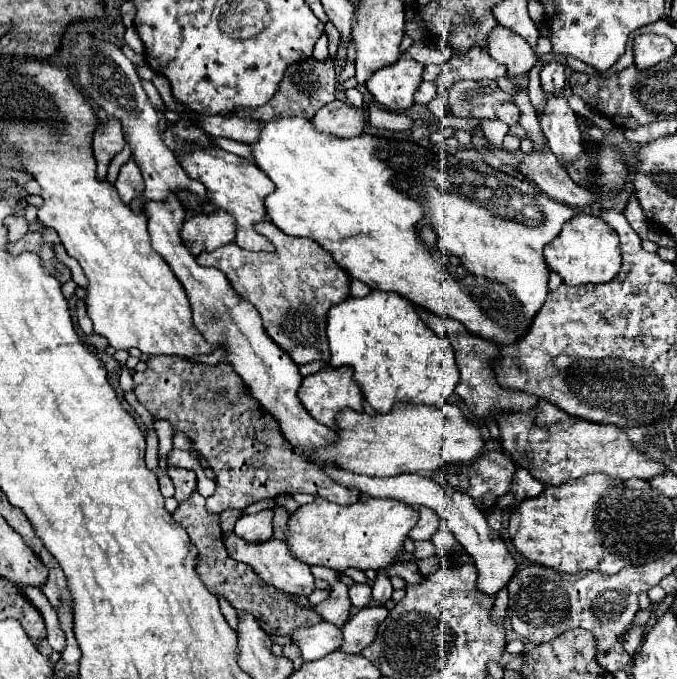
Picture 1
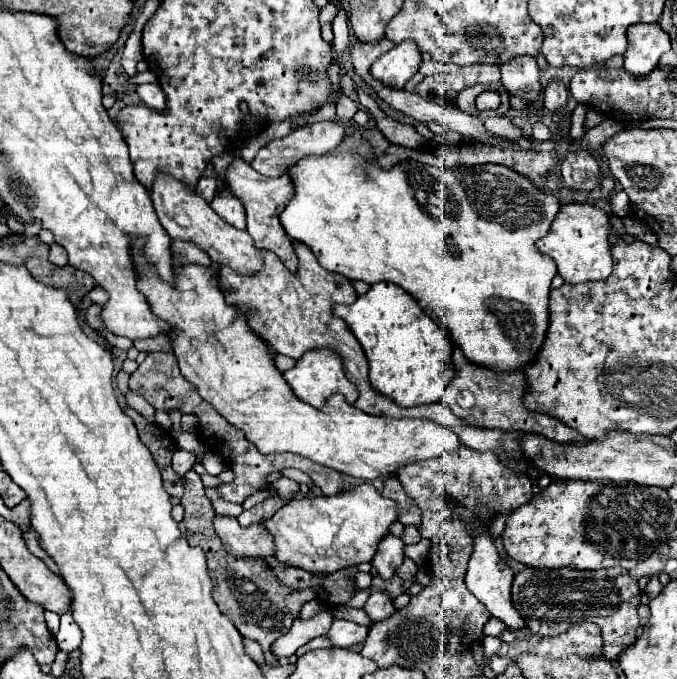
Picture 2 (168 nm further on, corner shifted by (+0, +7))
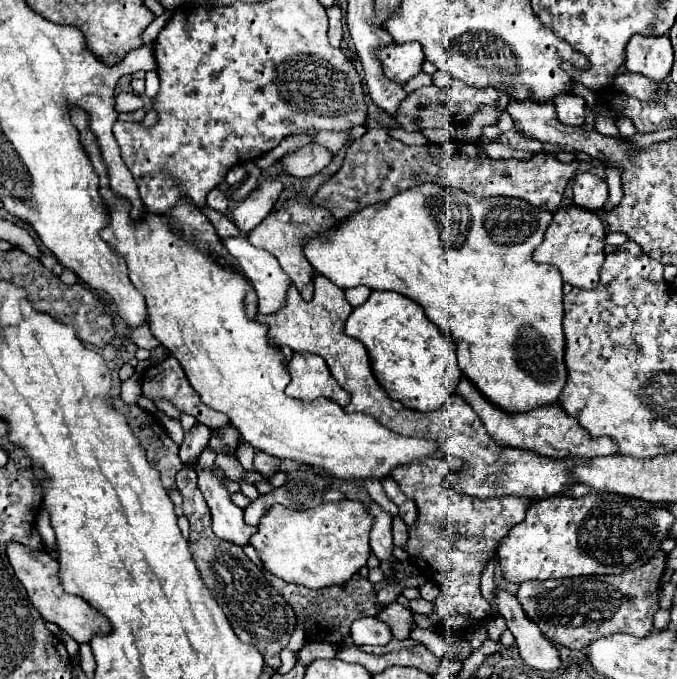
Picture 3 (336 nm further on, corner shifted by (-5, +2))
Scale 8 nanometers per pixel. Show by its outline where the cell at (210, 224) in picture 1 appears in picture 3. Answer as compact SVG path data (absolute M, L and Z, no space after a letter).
M265 181L259 185L259 189L249 193L241 201L241 205L237 205L231 213L237 229L243 233L249 233L253 227L257 227L261 219L273 209L275 201L279 199L281 189L283 185L279 181Z

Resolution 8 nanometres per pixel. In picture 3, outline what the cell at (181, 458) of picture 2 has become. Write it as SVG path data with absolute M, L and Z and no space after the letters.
M197 423L197 425L191 429L191 433L185 435L185 441L183 441L181 451L179 451L181 463L183 463L183 465L189 465L191 461L195 461L195 459L203 453L203 449L207 447L209 437L211 437L211 429L205 427L205 425L201 425L201 423Z

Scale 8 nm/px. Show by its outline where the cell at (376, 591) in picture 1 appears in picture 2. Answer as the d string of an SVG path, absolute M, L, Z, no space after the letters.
M386 534L378 544L378 552L372 560L372 566L384 580L388 580L394 576L402 560L404 560L404 542L392 534Z

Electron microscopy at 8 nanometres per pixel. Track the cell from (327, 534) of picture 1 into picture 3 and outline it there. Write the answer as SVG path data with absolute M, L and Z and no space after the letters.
M341 499L337 503L321 503L307 511L273 505L261 519L251 545L257 549L263 567L287 583L305 585L309 589L323 589L345 583L371 555L369 531L373 515L367 513L363 501Z

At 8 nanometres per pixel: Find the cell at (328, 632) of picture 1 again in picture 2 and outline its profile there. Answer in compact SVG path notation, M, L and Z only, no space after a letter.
M334 620L332 628L326 636L332 640L334 646L346 648L346 646L364 642L368 636L368 630L370 630L368 626L360 626L360 624L350 622L350 620Z

